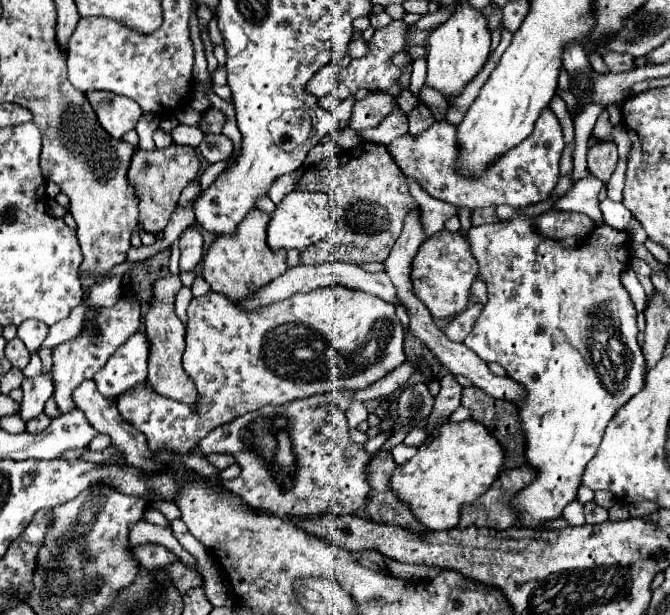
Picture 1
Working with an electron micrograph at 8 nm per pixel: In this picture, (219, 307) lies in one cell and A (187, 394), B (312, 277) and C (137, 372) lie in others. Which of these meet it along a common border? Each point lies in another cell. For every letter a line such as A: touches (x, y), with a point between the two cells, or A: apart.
A: touches (184, 374)
B: touches (316, 289)
C: touches (130, 388)

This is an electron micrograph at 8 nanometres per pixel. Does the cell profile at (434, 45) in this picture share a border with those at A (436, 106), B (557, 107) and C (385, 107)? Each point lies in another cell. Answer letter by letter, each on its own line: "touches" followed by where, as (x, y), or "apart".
A: touches (437, 91)
B: apart
C: apart

